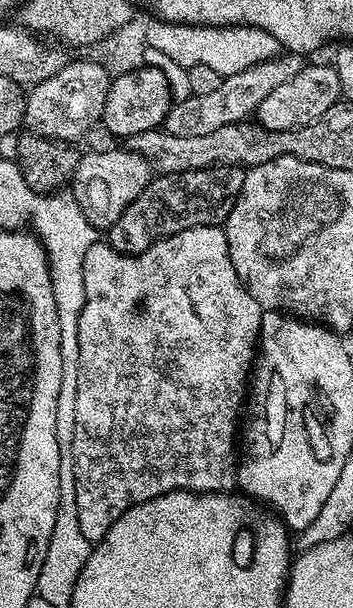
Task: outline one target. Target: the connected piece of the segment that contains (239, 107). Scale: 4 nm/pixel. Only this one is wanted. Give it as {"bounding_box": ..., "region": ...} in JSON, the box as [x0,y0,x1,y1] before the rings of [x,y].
{"bounding_box":[164,54,304,135],"region":[[[281,54],[270,61],[260,63],[256,67],[248,67],[244,71],[236,71],[236,75],[222,78],[216,91],[208,91],[208,95],[199,93],[184,99],[174,101],[166,113],[164,128],[172,135],[208,135],[219,127],[228,127],[237,121],[245,121],[251,115],[257,114],[260,103],[280,83],[286,83],[302,70],[304,61],[299,54]]]}

